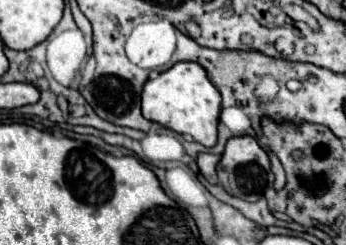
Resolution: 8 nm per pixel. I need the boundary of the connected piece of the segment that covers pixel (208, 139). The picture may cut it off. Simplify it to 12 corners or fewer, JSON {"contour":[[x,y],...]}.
{"contour":[[197,62],[147,80],[143,116],[217,144],[221,94]]}

